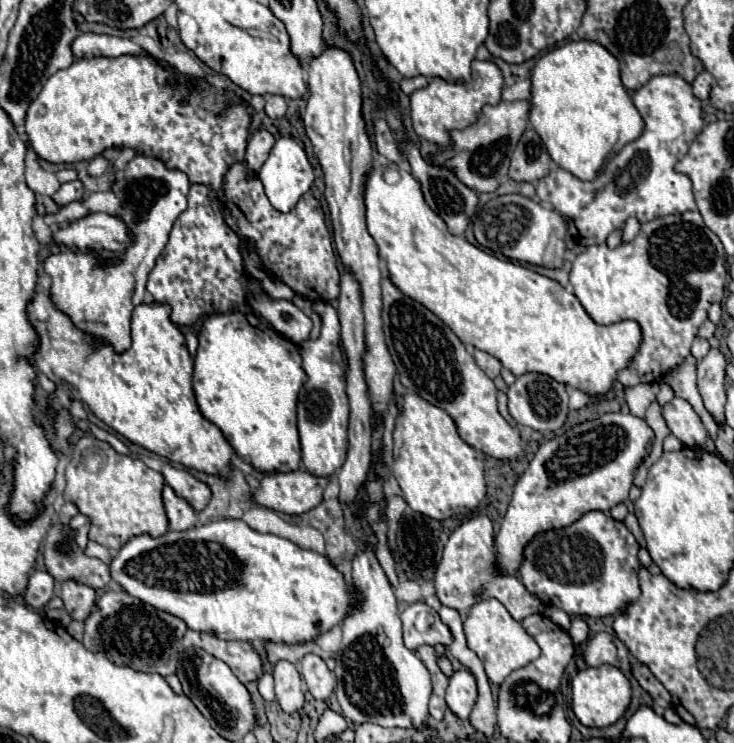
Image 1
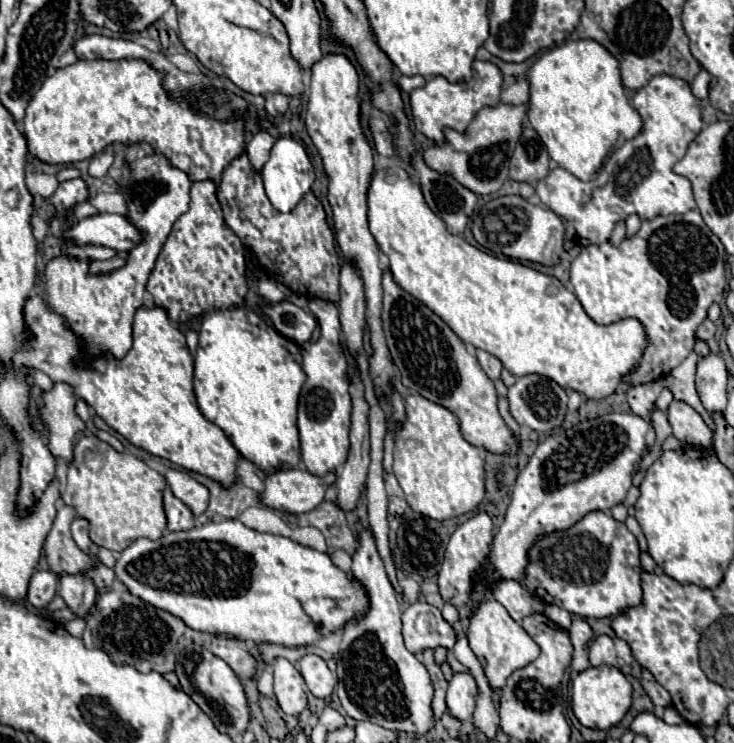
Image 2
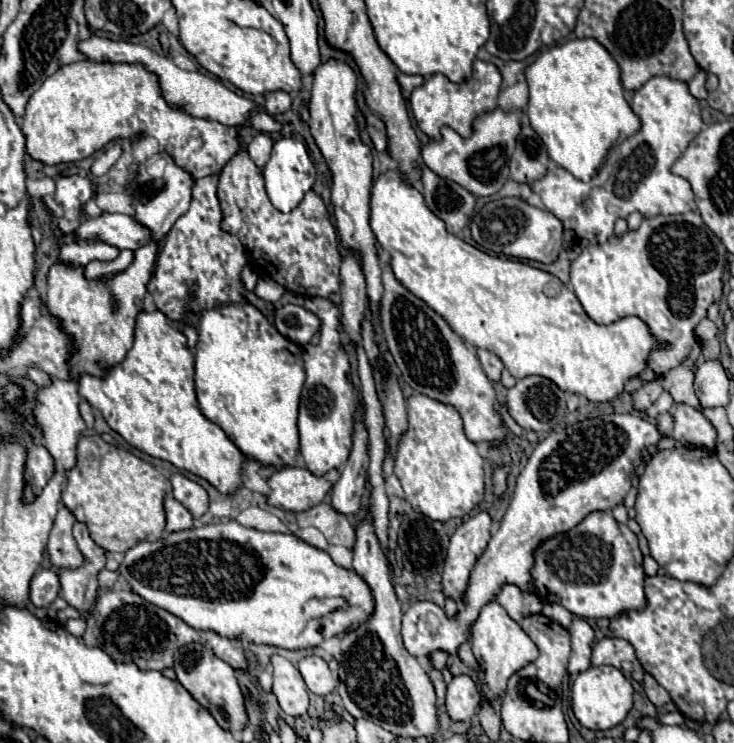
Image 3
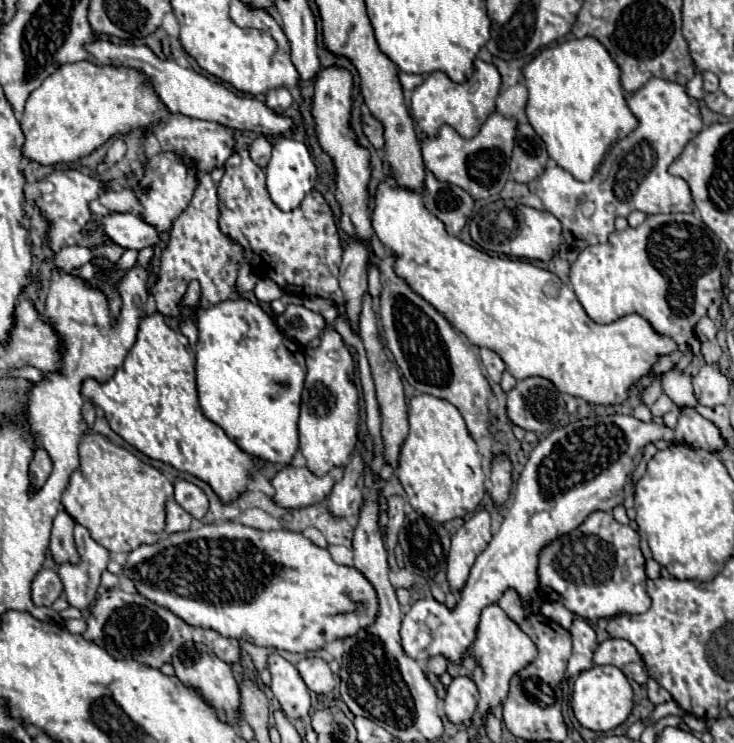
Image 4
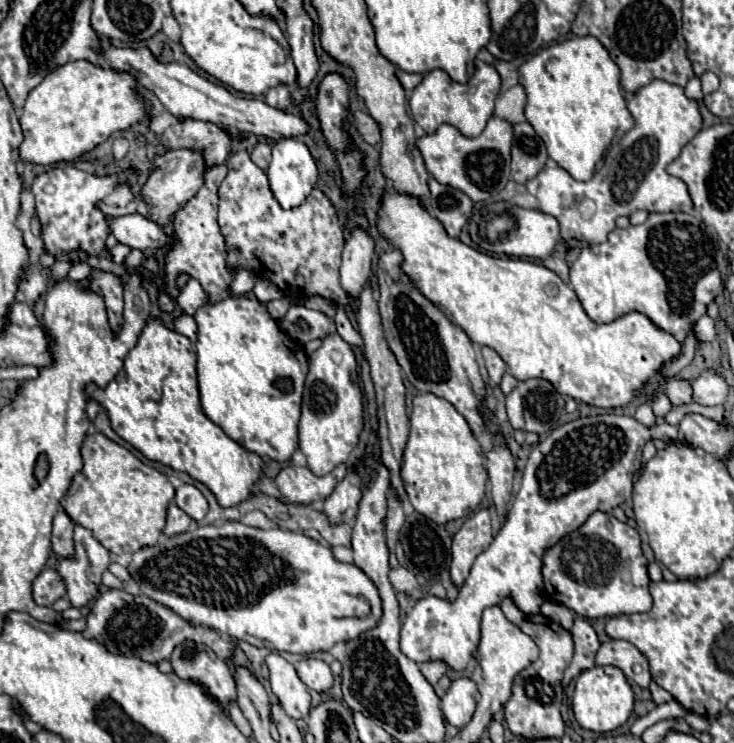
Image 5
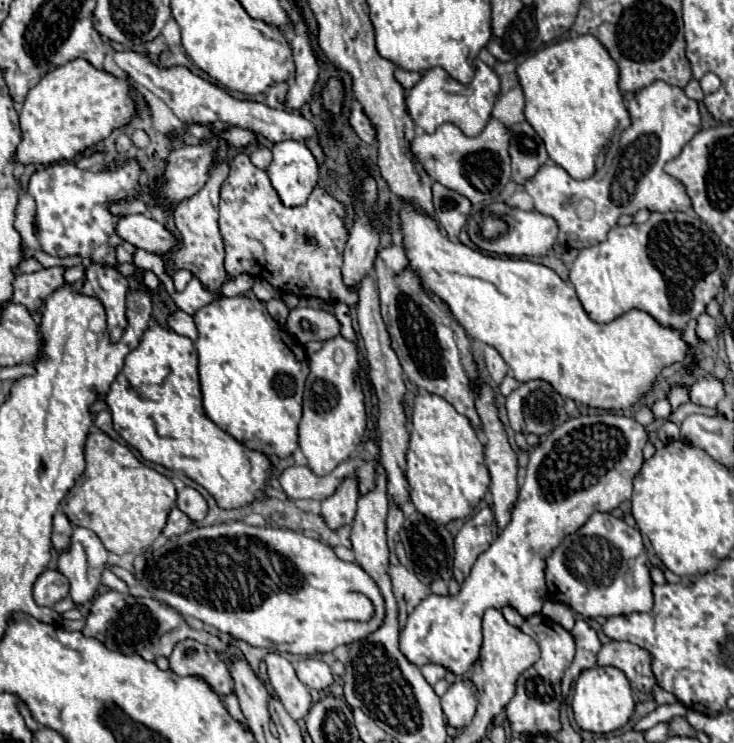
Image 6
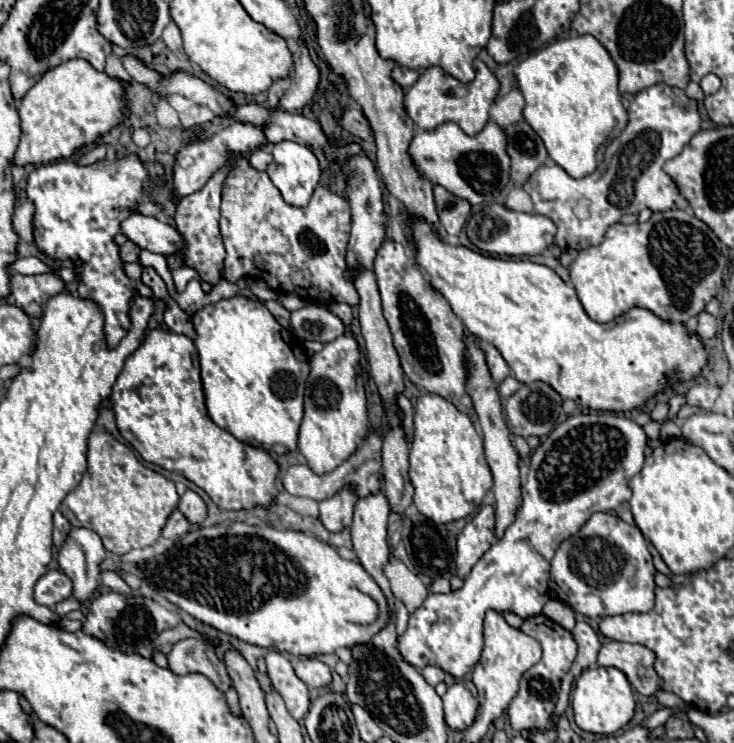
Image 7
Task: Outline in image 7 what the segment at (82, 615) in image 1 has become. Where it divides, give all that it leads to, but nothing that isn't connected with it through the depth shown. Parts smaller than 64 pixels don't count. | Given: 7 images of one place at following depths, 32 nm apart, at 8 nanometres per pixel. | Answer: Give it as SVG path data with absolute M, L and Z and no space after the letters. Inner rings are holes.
M72 528L68 540L58 552L58 564L62 572L72 580L72 596L78 602L92 598L100 584L100 560L106 550L100 536L88 528Z

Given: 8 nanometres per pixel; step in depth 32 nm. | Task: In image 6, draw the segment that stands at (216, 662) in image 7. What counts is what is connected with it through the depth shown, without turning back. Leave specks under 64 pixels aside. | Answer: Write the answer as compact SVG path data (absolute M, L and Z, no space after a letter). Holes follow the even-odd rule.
M184 640L174 646L170 656L170 668L178 676L200 676L218 696L226 698L234 692L234 680L224 660L208 646L196 640Z

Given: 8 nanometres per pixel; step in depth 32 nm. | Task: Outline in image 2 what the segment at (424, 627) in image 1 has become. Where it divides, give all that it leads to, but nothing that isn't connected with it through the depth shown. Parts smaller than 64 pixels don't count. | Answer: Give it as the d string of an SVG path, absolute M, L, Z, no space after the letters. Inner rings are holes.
M424 600L410 604L402 612L404 644L412 654L420 654L424 648L444 646L452 650L456 642L454 628L442 618L440 610Z

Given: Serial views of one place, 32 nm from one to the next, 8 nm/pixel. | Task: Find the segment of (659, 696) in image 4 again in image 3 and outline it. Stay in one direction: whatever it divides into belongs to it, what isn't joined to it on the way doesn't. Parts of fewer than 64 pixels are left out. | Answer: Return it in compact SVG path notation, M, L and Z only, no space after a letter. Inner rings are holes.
M648 672L644 674L642 686L644 686L644 690L646 690L650 702L652 702L656 708L660 708L660 706L664 706L664 704L670 702L670 694L668 694L668 692L666 692L666 690L664 690Z

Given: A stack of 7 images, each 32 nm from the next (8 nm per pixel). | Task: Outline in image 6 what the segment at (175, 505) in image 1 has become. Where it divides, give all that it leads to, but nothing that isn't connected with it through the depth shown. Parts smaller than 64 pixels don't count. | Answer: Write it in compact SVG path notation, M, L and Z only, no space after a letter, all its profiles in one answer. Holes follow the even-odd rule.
M172 506L170 514L168 514L166 528L164 528L162 534L164 534L166 538L176 538L176 536L184 534L188 528L190 528L190 518L188 518L184 512L180 512L176 506Z

